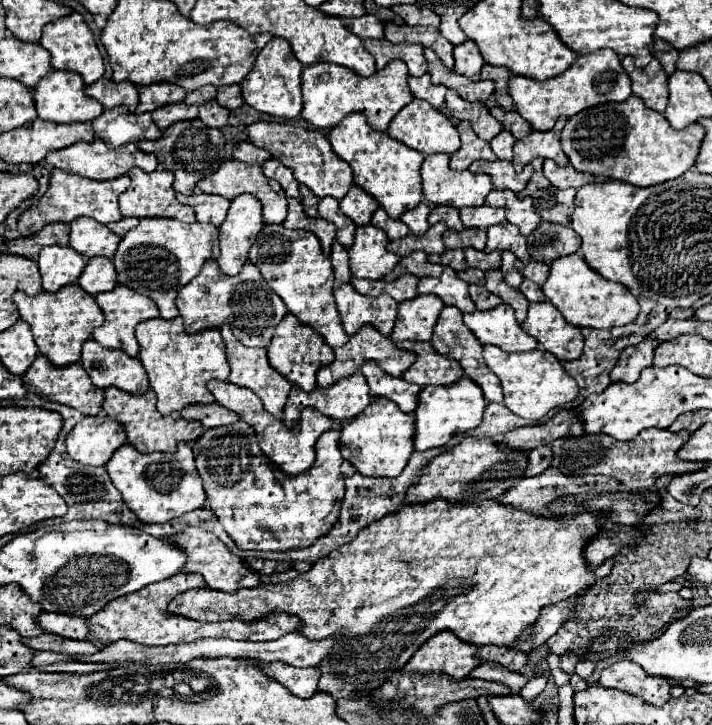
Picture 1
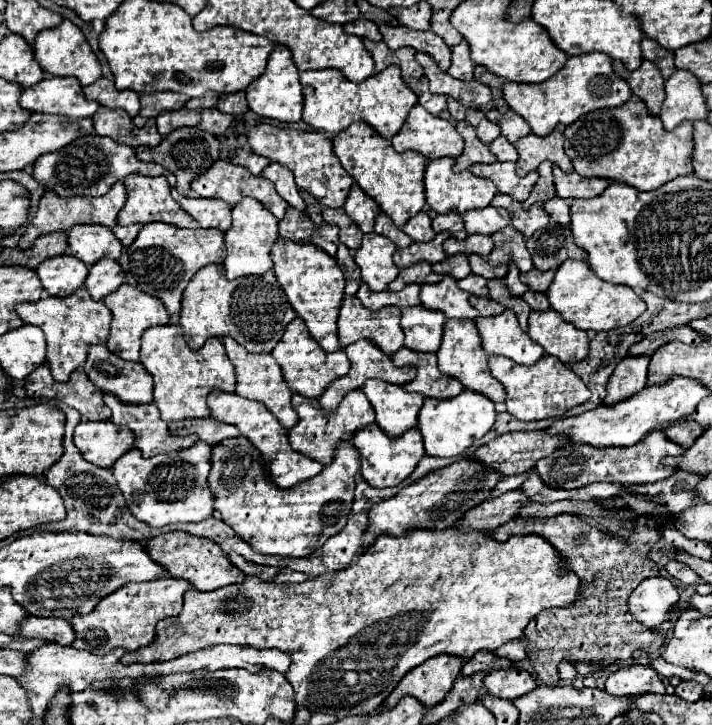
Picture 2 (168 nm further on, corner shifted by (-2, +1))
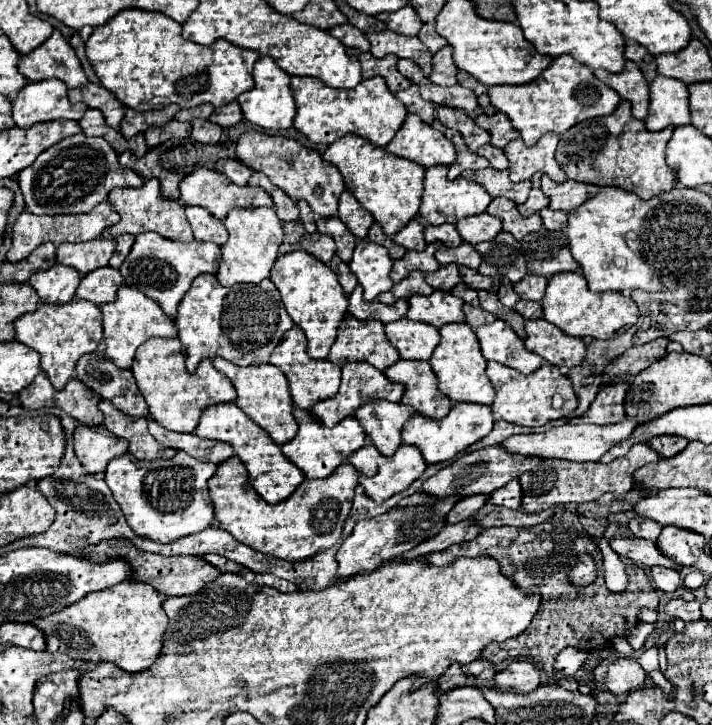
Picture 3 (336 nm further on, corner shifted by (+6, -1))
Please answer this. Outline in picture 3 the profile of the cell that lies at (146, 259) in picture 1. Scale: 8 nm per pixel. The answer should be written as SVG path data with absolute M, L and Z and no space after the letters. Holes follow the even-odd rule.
M143 233L135 237L135 245L119 271L125 279L125 285L137 287L147 297L155 299L169 317L175 317L177 307L187 289L191 287L193 279L201 273L215 275L219 259L221 259L221 249L215 243L199 243L199 241L181 243L181 241L169 241L157 233Z

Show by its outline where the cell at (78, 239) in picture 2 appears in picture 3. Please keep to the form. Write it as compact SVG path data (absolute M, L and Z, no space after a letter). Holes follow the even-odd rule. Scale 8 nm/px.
M99 237L89 243L61 243L57 247L57 261L77 269L81 275L87 275L99 267L105 267L113 253L115 241Z

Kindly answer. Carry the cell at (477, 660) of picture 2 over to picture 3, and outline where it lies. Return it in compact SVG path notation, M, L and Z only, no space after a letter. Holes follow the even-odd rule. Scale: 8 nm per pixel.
M453 663L453 667L449 667L449 669L445 671L445 675L441 675L441 677L437 679L437 689L439 689L439 693L447 693L447 691L451 691L451 689L455 689L455 687L461 687L461 685L475 685L475 677L465 675L465 673L461 671L461 665L459 665L459 663Z

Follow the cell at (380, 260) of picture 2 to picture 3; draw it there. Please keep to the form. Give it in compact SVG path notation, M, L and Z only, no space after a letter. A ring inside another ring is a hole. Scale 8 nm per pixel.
M361 239L353 251L353 259L349 263L349 269L357 275L361 287L363 287L363 299L373 301L377 295L389 291L393 287L393 281L389 279L391 271L391 257L385 251L385 247Z

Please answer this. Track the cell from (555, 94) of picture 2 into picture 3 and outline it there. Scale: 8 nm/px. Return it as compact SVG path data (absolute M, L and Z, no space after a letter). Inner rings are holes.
M559 55L551 61L547 71L523 85L493 85L489 89L489 101L495 109L503 111L513 127L521 133L525 145L535 145L545 133L565 133L569 127L593 119L611 115L619 103L619 97L611 87L601 83L587 65L577 63L569 55Z

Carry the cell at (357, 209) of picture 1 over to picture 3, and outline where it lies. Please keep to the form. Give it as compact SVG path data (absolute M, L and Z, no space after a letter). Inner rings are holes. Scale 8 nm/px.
M343 191L341 199L339 199L339 219L359 239L367 237L367 231L369 231L369 227L373 223L371 213L365 211L349 191Z

